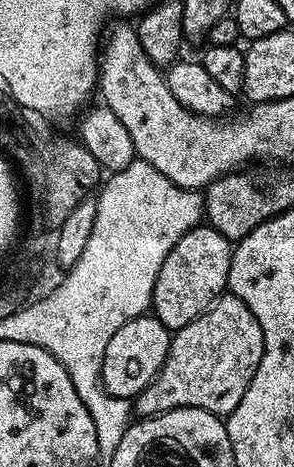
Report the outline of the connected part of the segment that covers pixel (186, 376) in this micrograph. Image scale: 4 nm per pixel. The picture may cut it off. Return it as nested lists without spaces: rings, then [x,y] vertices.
[[[225,293],[190,324],[172,334],[170,352],[154,380],[136,395],[134,410],[140,418],[165,414],[178,408],[202,408],[217,416],[227,416],[246,396],[254,372],[262,360],[262,328],[242,300]]]

